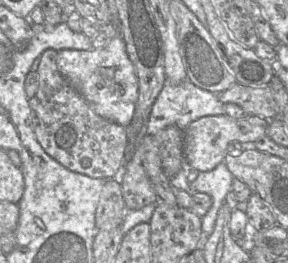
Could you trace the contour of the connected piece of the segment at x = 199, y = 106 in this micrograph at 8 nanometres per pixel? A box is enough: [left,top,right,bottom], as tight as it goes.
[142,77,225,137]

